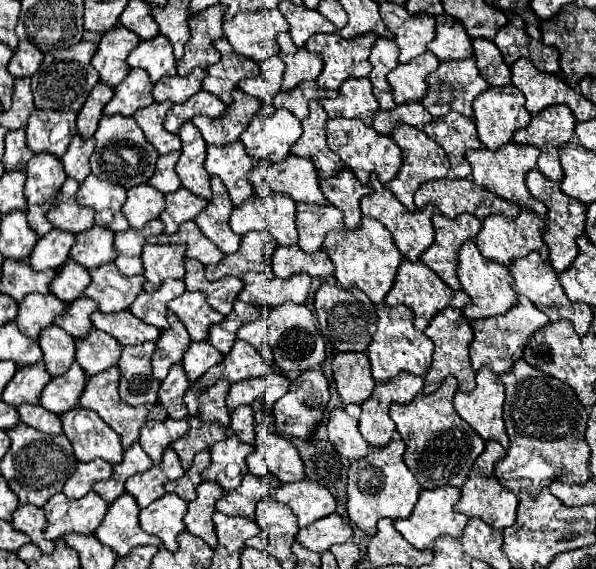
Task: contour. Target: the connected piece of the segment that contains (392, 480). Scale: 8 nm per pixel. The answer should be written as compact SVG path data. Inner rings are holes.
M393 439L387 447L371 451L365 459L353 461L347 471L347 511L349 519L365 531L369 537L377 535L377 521L383 517L389 519L407 519L419 497L419 483L403 461L405 443L403 439Z

